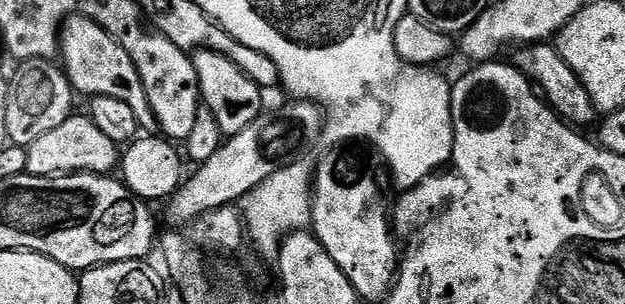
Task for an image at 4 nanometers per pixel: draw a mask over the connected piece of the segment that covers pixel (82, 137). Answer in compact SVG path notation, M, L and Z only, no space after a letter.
M73 114L62 126L50 130L26 149L24 160L27 175L71 176L73 172L92 172L95 176L106 176L117 171L122 159L121 149L98 126L94 126L91 115Z

